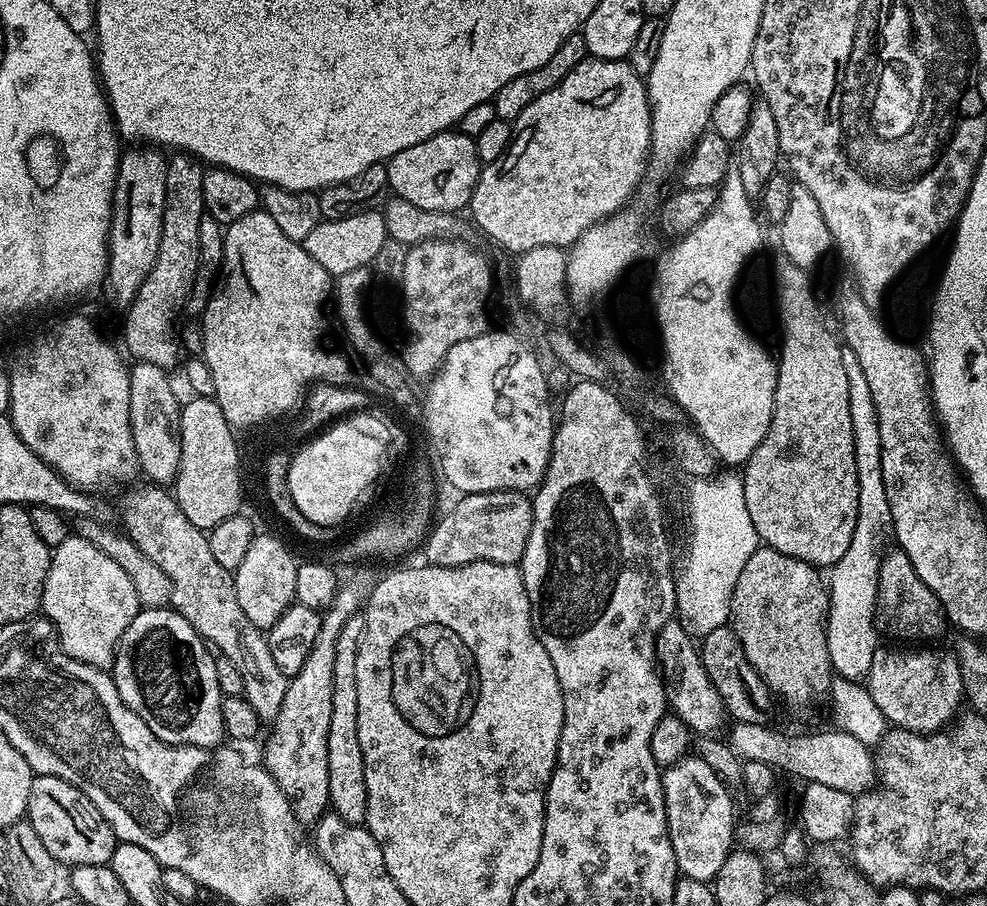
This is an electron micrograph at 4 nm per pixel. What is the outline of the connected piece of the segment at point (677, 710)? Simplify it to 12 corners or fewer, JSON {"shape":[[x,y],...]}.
{"shape":[[679,619],[656,636],[667,707],[697,737],[715,737],[723,700]]}

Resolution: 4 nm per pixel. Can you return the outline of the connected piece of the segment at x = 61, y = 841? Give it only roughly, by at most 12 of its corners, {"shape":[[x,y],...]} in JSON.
{"shape":[[57,776],[32,781],[26,820],[61,865],[108,864],[116,835]]}

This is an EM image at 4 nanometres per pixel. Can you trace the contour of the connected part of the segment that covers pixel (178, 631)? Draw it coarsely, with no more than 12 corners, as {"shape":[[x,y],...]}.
{"shape":[[175,608],[126,626],[110,675],[162,743],[226,736],[209,645]]}

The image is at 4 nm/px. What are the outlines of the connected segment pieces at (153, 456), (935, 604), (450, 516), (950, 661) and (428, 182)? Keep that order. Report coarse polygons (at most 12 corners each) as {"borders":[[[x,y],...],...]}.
{"borders":[[[133,363],[135,463],[160,486],[180,469],[180,410],[165,369]],[[898,546],[879,557],[874,623],[936,640],[944,607]],[[470,492],[422,545],[439,568],[519,565],[532,501]],[[873,654],[866,687],[889,725],[937,732],[964,700],[955,655]],[[449,130],[387,160],[388,188],[422,210],[471,205],[475,139]]]}

